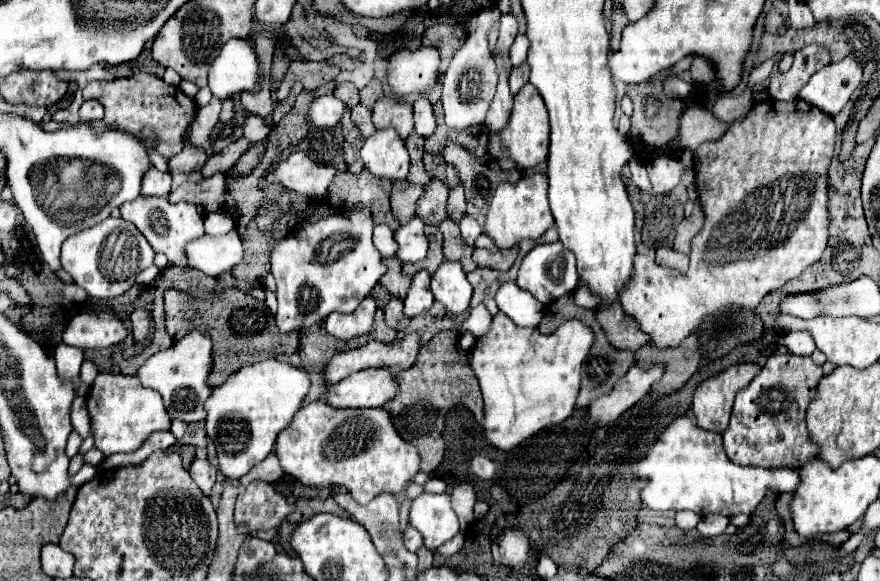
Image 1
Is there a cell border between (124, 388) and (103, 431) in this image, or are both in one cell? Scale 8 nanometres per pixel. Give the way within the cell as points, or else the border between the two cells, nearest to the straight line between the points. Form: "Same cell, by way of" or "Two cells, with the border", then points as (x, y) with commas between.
Same cell, by way of (121, 413)

